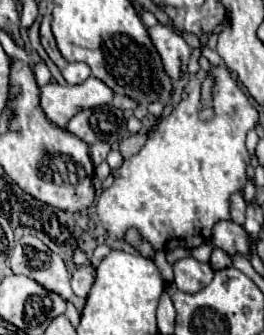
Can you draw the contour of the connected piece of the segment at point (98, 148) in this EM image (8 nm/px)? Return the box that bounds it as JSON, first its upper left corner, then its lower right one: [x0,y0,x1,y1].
[90,143,110,165]

